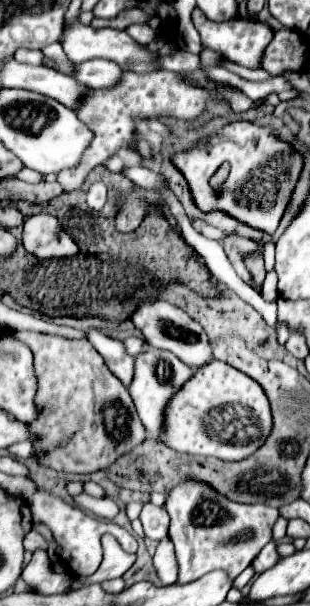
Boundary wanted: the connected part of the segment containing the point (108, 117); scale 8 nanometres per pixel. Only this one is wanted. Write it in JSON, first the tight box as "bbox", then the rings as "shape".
{"bbox":[57,70,225,190],"shape":[[[157,70],[151,74],[133,74],[133,72],[123,72],[121,74],[121,86],[115,86],[113,90],[93,90],[89,88],[89,94],[85,94],[85,102],[81,102],[81,106],[73,108],[77,112],[77,118],[81,118],[81,122],[85,122],[85,126],[89,126],[93,130],[93,142],[87,146],[85,154],[81,156],[81,162],[71,168],[71,170],[61,170],[57,172],[57,182],[65,188],[65,190],[75,190],[83,184],[85,176],[99,164],[103,164],[107,158],[111,158],[115,154],[115,150],[119,148],[133,148],[133,132],[135,132],[135,118],[155,118],[155,116],[173,116],[177,120],[193,120],[197,118],[203,110],[205,110],[205,102],[207,100],[221,100],[225,102],[221,96],[207,92],[203,88],[197,86],[189,86],[185,84],[175,72],[165,72],[165,70]]]}

